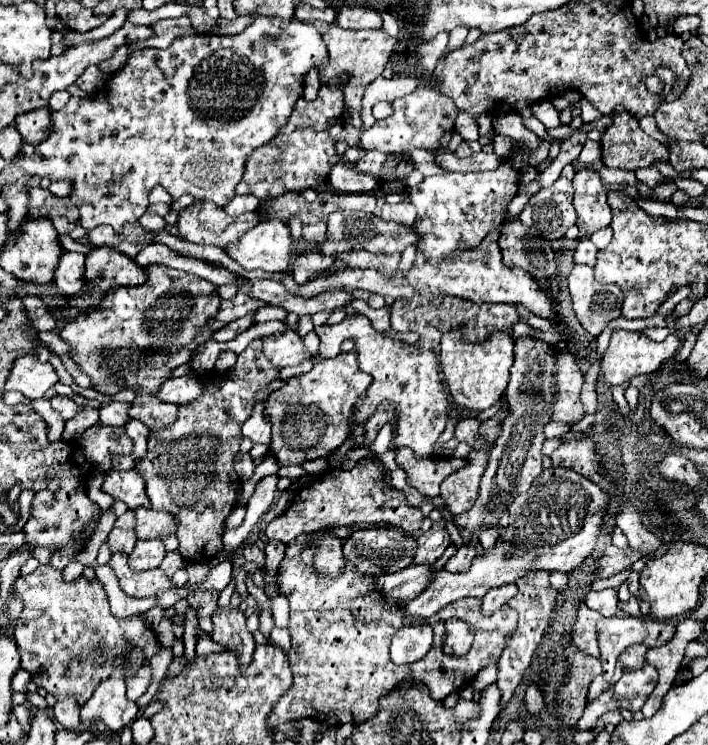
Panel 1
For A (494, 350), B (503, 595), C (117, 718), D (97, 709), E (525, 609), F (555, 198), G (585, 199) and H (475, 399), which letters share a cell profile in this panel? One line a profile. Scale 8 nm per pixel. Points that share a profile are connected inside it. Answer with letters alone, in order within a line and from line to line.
A H
B
C D
E
F
G

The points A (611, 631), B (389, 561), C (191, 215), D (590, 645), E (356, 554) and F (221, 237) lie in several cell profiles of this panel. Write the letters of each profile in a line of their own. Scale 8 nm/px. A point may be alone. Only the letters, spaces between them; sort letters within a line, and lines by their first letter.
A
B E
C F
D

